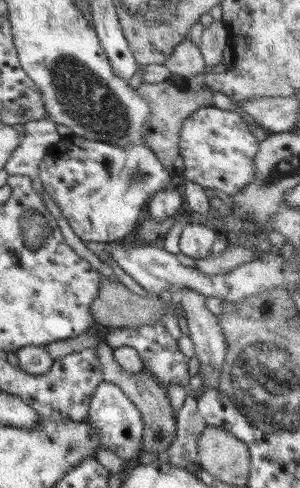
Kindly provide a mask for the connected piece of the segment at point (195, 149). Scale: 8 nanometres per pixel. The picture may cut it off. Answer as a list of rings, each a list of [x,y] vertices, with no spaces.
[[[215,105],[200,107],[184,119],[179,136],[179,155],[183,157],[185,164],[184,180],[198,183],[206,191],[220,190],[228,196],[241,191],[245,185],[252,182],[254,178],[253,160],[260,142],[237,112],[222,110]]]

